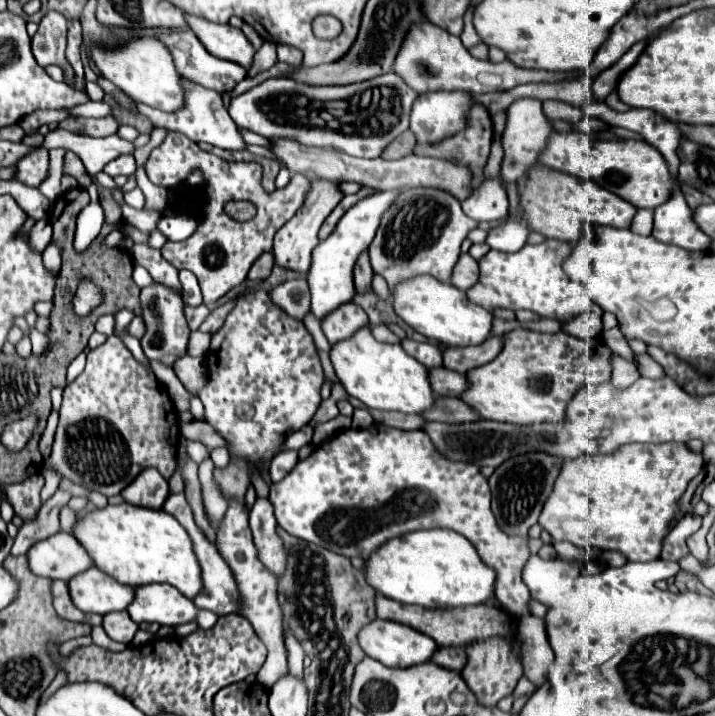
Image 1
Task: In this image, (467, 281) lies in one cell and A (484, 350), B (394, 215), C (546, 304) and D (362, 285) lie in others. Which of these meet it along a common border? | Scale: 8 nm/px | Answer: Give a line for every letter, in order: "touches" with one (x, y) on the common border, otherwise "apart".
A: apart
B: touches (453, 267)
C: touches (477, 278)
D: apart

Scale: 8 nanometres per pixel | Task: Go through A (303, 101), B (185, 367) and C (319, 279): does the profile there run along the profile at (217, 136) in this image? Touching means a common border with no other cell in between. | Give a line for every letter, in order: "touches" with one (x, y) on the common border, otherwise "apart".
A: touches (232, 119)
B: apart
C: apart

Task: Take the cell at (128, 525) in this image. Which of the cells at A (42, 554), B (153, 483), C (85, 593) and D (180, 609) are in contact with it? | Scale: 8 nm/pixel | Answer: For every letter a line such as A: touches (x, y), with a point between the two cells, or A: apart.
A: touches (83, 548)
B: touches (142, 506)
C: touches (112, 577)
D: touches (169, 585)

